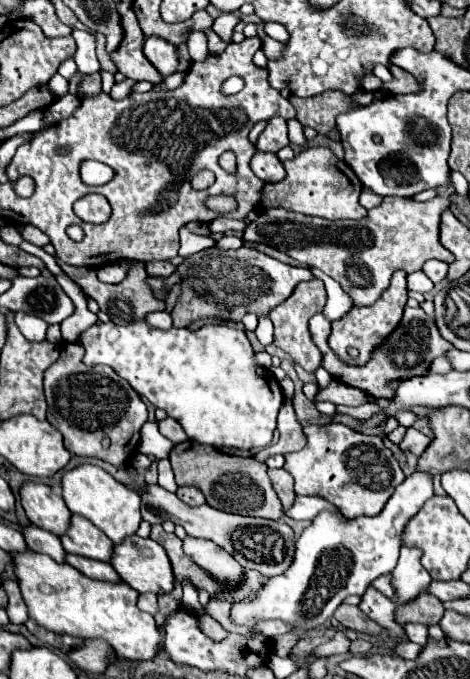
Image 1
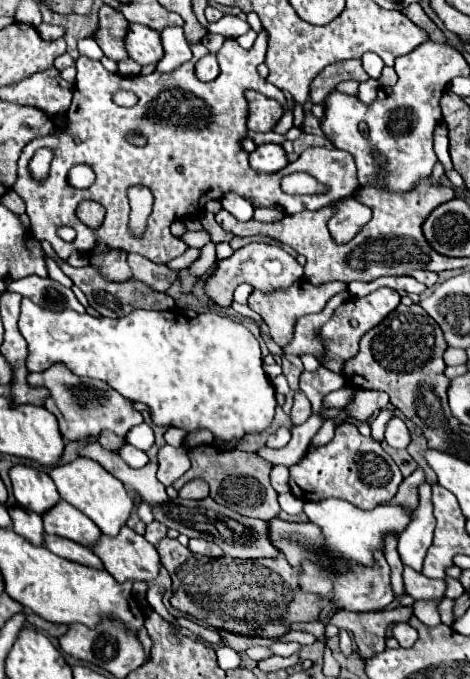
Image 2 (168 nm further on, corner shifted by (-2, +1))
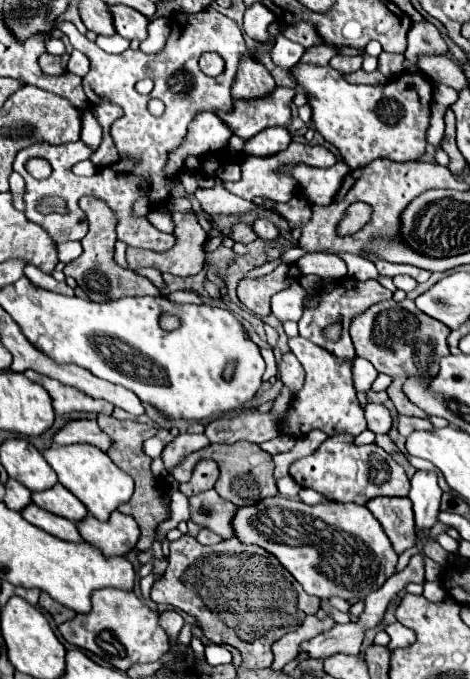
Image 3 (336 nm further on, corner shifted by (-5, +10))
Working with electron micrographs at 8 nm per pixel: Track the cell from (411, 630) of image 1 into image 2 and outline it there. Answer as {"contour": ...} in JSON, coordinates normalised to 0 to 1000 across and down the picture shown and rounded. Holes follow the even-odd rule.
{"contour":[[[845,918],[836,923],[836,938],[849,944],[853,953],[879,953],[887,938],[891,938],[891,932],[883,926],[874,926],[870,918]]]}

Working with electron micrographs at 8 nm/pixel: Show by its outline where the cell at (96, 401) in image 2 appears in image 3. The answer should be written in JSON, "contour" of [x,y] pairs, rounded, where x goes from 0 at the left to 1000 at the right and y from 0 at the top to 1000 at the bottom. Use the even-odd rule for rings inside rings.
{"contour":[[[55,545],[51,548],[64,560],[81,563],[85,568],[98,571],[98,577],[111,586],[111,598],[119,604],[119,610],[157,610],[157,607],[187,607],[187,610],[238,610],[238,595],[226,589],[200,589],[183,580],[174,580],[170,574],[140,568],[123,560],[106,560],[72,545]]]}

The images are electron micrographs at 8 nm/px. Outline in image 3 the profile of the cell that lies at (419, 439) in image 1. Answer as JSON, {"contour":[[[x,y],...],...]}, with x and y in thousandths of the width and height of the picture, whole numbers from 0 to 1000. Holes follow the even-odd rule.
{"contour":[[[779,595],[774,598],[774,613],[779,613],[783,630],[796,639],[826,639],[826,633],[830,633],[830,627],[838,622],[830,607],[813,595]]]}

